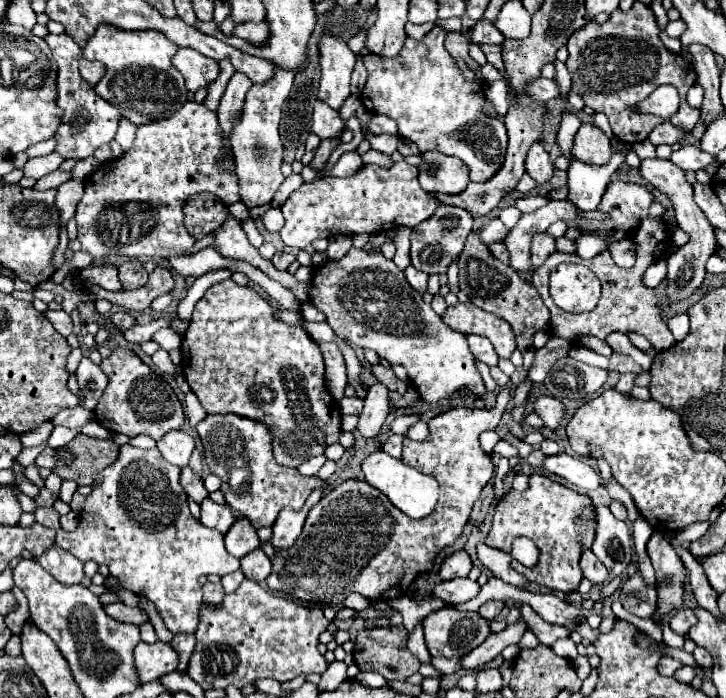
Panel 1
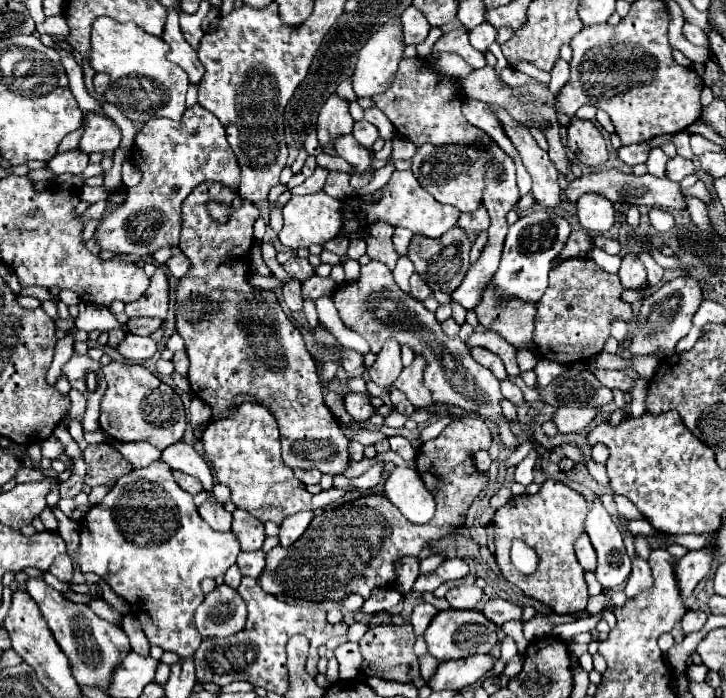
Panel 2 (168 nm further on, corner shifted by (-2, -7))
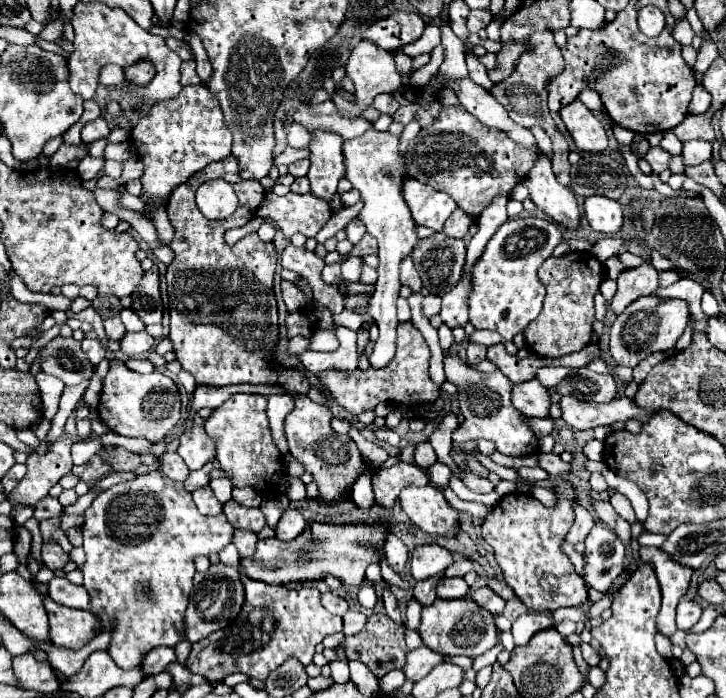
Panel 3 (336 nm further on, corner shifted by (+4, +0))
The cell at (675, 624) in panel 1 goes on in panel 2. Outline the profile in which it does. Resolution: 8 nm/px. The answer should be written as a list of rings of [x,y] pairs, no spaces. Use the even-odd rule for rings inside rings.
[[[688,610],[688,614],[682,618],[682,630],[684,630],[684,634],[698,632],[704,624],[706,624],[706,614],[704,612]]]

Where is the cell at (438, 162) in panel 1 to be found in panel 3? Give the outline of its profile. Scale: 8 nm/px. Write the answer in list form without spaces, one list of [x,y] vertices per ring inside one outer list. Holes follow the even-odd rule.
[[[454,105],[454,107],[442,107],[442,111],[434,119],[434,123],[424,127],[418,133],[418,137],[414,137],[408,143],[404,159],[406,159],[408,173],[414,179],[418,179],[420,183],[432,185],[436,191],[448,193],[458,203],[460,209],[464,209],[468,215],[478,217],[482,213],[482,209],[486,209],[492,203],[494,197],[498,197],[498,195],[506,195],[508,197],[512,193],[512,187],[516,183],[520,183],[528,175],[528,171],[534,167],[538,155],[540,155],[538,147],[518,145],[516,141],[508,139],[508,135],[504,135],[504,131],[500,131],[496,127],[482,125],[462,105]]]

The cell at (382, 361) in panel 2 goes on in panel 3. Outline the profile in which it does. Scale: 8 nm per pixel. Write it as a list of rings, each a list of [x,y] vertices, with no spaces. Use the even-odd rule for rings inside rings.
[[[368,129],[364,135],[344,141],[344,161],[346,161],[346,179],[354,185],[354,189],[360,191],[360,199],[364,201],[362,211],[358,213],[358,221],[364,223],[366,231],[378,239],[380,251],[380,265],[378,265],[378,281],[376,281],[376,291],[370,297],[370,303],[366,307],[366,313],[376,319],[380,337],[372,349],[370,355],[370,365],[380,369],[388,365],[388,359],[396,353],[396,299],[398,291],[402,287],[400,283],[400,263],[402,259],[410,257],[416,243],[416,221],[412,219],[412,213],[402,197],[402,183],[408,179],[404,155],[400,151],[400,137],[392,135],[390,131],[376,131]]]

